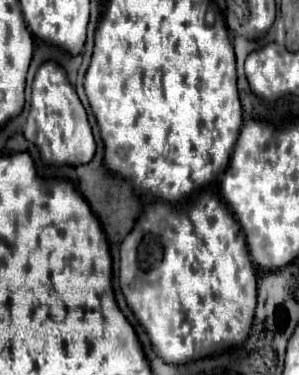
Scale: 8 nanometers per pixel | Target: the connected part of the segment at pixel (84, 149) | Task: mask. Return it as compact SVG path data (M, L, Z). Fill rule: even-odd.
M44 62L34 76L30 114L24 126L24 136L40 148L42 160L46 164L88 164L96 152L96 142L86 110L74 86L68 82L66 70L58 62Z

